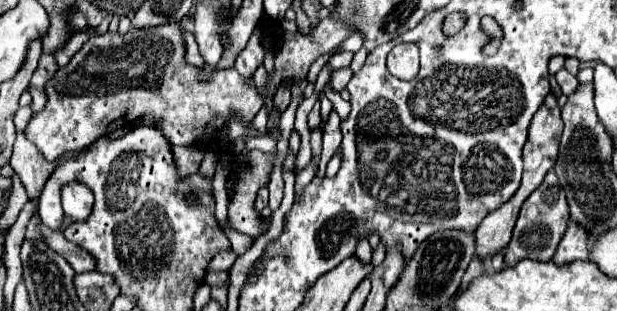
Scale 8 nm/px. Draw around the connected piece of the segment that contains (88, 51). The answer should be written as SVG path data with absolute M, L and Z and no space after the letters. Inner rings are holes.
M177 23L149 27L149 29L131 29L127 35L105 33L91 37L69 61L67 67L61 67L55 77L45 87L47 105L41 113L33 115L25 137L43 153L47 161L55 161L65 151L85 149L97 139L109 135L119 127L127 127L143 117L153 117L155 127L173 143L173 145L193 145L199 143L205 123L213 115L229 117L229 111L237 111L243 121L251 121L262 108L263 97L255 91L253 78L245 79L235 67L227 71L217 71L213 77L203 79L195 65L185 61L185 41Z

